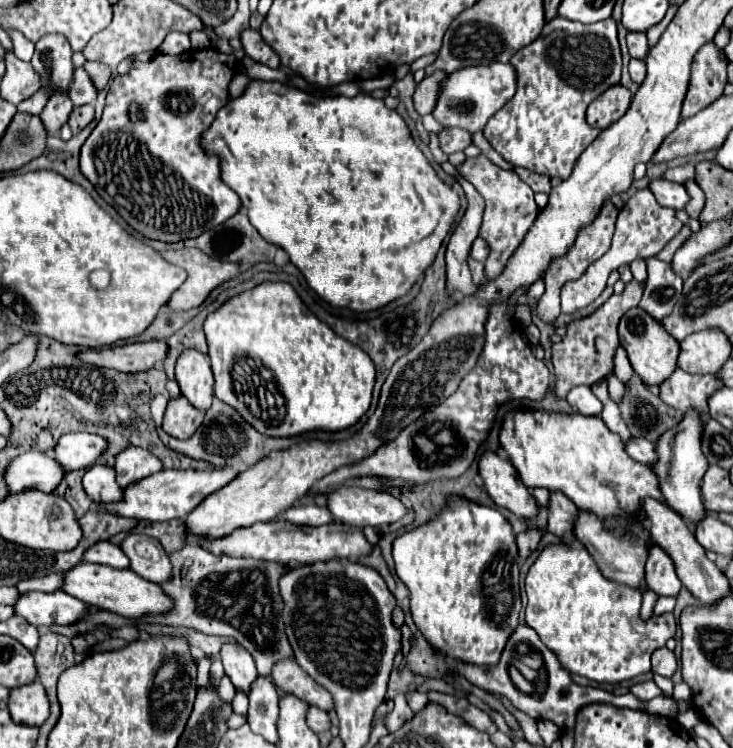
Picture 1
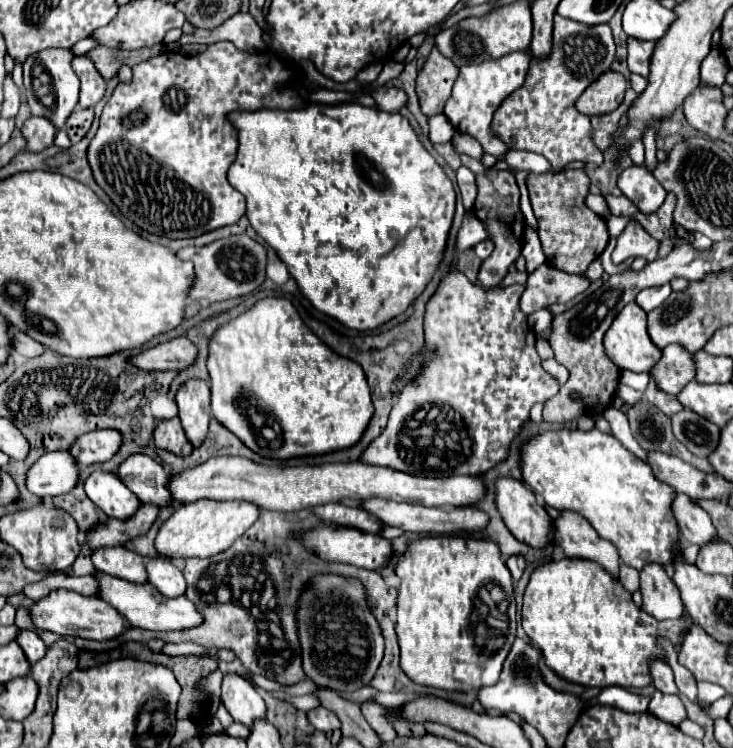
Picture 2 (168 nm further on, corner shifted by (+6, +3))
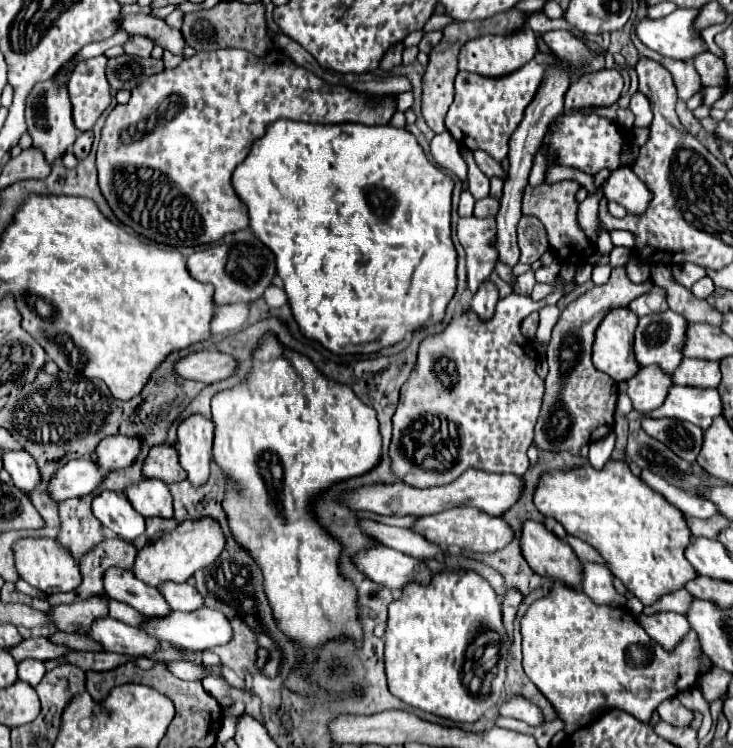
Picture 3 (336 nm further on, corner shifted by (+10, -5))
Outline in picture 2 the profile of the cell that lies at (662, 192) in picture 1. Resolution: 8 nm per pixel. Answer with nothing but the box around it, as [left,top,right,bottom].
[618,166,666,214]

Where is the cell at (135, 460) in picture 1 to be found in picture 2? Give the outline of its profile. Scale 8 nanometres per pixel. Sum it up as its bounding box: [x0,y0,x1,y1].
[118,454,170,506]

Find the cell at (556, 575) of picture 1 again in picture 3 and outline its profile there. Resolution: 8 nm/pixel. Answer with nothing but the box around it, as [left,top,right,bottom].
[520,582,712,732]

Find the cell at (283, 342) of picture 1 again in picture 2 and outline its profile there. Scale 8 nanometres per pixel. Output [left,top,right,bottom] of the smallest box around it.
[208,298,374,460]

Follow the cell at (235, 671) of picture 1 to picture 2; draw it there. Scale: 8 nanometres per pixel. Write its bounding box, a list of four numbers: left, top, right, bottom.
[222,674,266,728]

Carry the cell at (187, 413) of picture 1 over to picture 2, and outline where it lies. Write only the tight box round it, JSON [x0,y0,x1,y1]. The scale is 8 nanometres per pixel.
[154,418,192,456]

